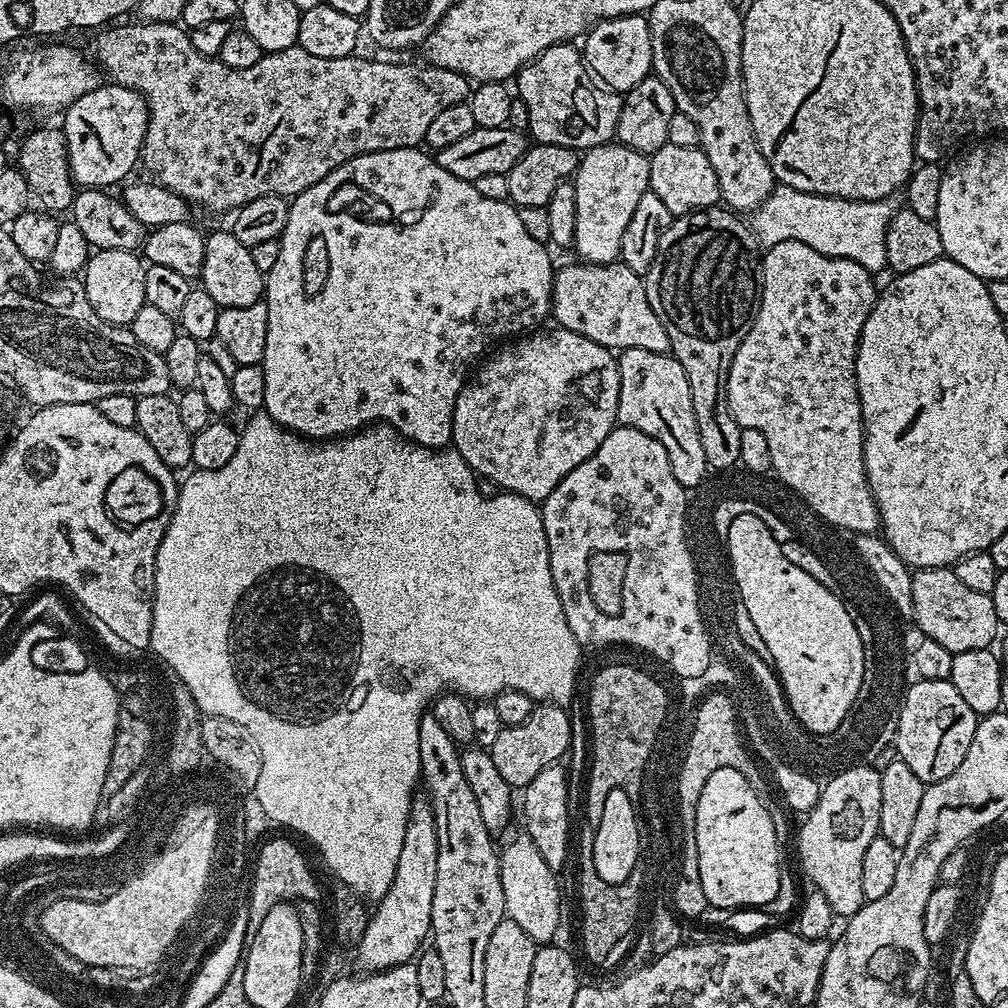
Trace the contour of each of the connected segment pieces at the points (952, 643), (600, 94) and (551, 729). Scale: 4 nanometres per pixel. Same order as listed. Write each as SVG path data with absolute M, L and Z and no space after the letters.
M921 568L912 572L913 614L911 619L920 627L921 637L939 642L952 653L992 648L997 639L1000 619L994 614L989 594L969 590L951 568Z
M575 43L550 46L541 56L520 69L514 88L518 98L526 102L528 132L535 143L587 150L609 143L616 135L621 93L598 83L588 71L581 49Z
M540 702L533 707L526 722L502 728L490 751L494 766L511 788L523 790L527 784L534 782L534 778L538 778L538 774L542 774L542 770L563 761L564 751L572 744L572 720L568 711L567 707L559 704Z

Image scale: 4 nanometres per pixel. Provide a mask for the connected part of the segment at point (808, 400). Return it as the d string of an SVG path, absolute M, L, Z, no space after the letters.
M787 240L771 245L762 256L762 283L760 286L760 308L756 311L754 322L742 338L742 346L738 346L738 354L734 354L734 362L730 366L728 375L728 405L730 414L740 423L741 428L759 430L766 438L770 446L770 462L772 472L780 475L780 480L792 492L797 492L811 511L821 520L833 526L847 526L861 528L866 534L872 534L881 527L880 511L876 509L876 503L872 497L872 491L866 478L866 466L864 465L864 419L862 418L862 406L858 398L858 386L856 385L856 351L862 334L862 326L870 314L878 295L878 284L874 281L873 273L868 272L858 262L846 258L834 258L826 254L818 254L818 250L810 250L806 242Z

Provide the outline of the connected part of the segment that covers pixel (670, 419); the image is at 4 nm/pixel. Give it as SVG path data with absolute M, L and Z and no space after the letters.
M625 348L618 356L618 374L617 421L625 428L650 434L654 442L662 442L662 450L666 450L669 458L694 458L702 438L698 438L690 382L686 382L686 370L682 370L676 357L663 352Z

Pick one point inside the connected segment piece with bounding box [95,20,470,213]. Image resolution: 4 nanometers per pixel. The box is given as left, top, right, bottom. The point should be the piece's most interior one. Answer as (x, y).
(219, 137)

